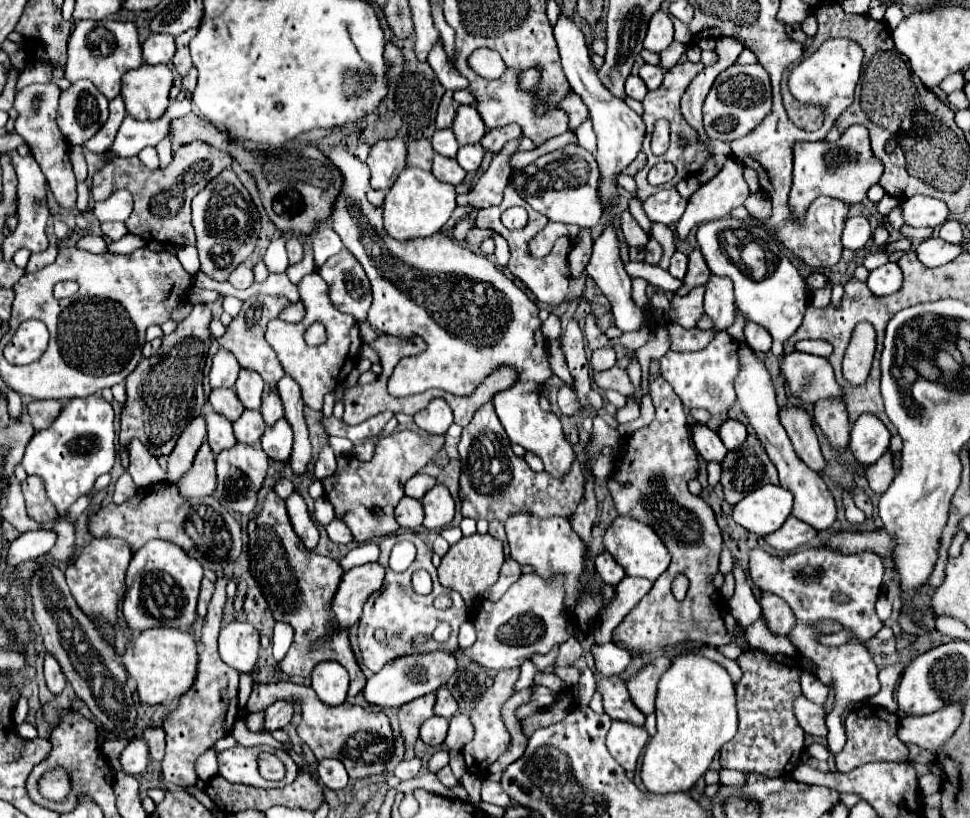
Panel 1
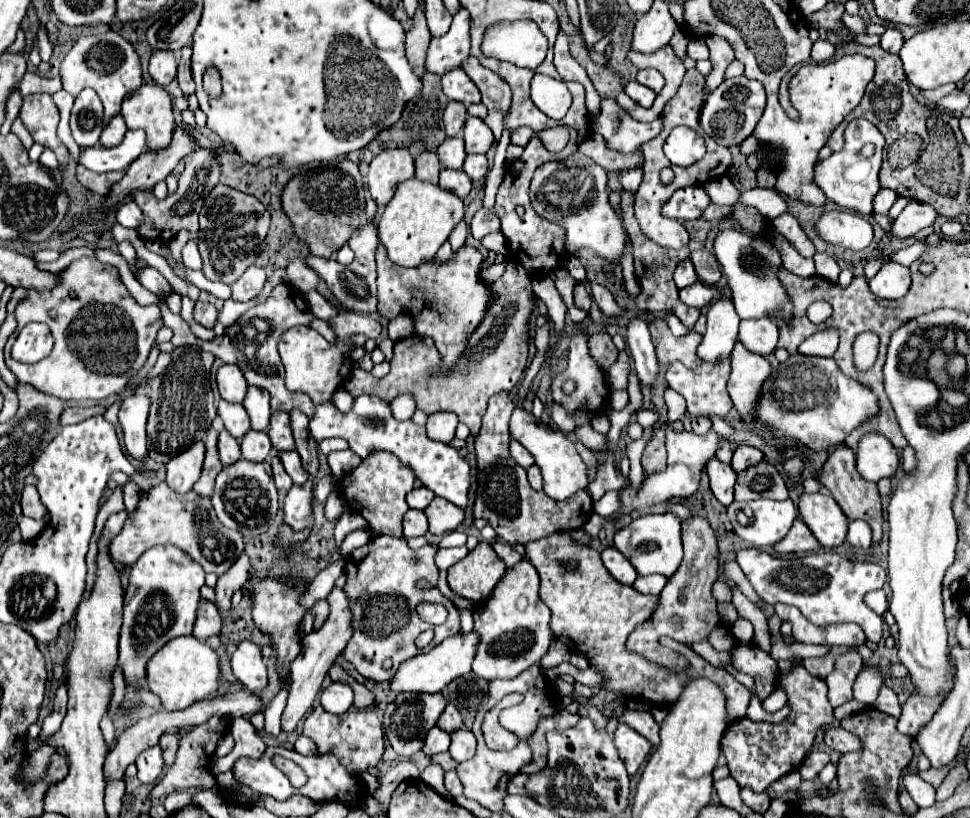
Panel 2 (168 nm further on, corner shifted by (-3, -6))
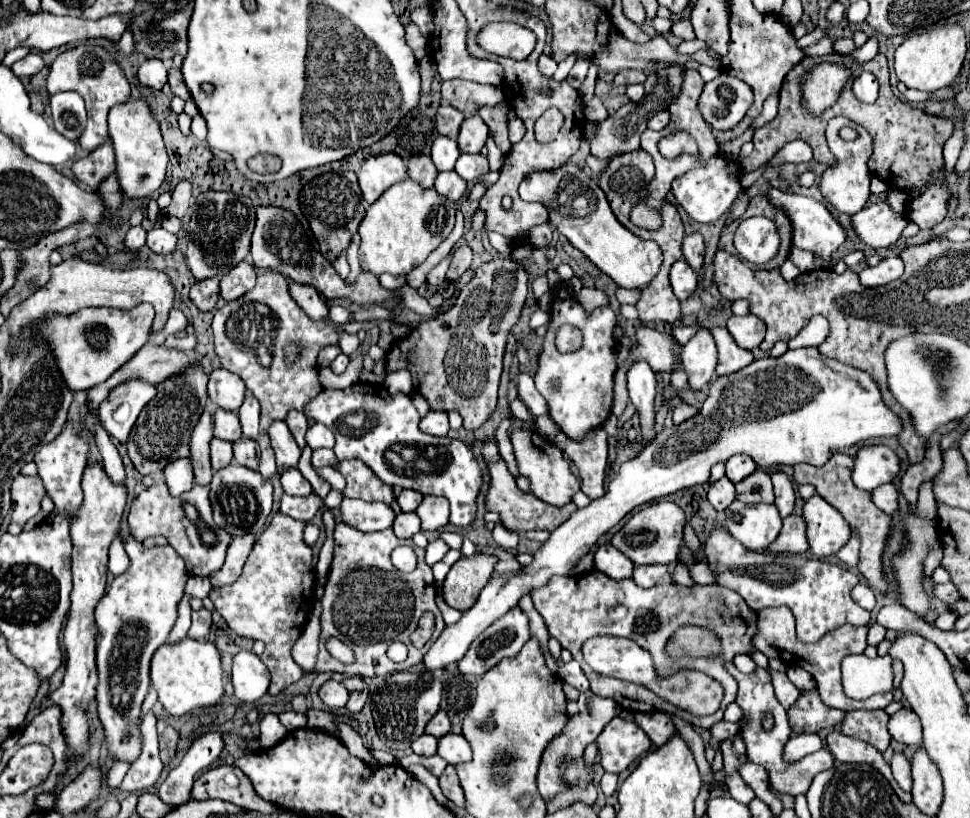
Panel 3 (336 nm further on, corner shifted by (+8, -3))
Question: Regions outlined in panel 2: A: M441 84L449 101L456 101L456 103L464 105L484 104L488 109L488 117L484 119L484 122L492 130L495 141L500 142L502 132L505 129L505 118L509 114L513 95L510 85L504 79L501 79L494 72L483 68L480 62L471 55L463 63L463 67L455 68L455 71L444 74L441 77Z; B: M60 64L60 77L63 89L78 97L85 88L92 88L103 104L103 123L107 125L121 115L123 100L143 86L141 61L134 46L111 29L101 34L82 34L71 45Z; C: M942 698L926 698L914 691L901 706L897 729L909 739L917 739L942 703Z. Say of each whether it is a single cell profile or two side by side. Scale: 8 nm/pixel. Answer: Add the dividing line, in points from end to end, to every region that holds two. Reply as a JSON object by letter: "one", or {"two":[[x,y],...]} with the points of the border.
{"A":{"two":[[463,67],[465,73],[480,92],[481,102]]},"B":"one","C":"one"}

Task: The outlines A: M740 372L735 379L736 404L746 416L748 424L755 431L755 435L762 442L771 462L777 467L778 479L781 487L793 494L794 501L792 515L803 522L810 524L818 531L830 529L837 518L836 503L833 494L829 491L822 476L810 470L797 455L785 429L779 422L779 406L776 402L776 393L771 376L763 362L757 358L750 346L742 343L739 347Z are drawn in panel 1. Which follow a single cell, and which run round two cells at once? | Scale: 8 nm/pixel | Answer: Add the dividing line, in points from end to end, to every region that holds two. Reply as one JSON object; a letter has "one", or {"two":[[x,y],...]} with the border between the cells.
{"A":"one"}

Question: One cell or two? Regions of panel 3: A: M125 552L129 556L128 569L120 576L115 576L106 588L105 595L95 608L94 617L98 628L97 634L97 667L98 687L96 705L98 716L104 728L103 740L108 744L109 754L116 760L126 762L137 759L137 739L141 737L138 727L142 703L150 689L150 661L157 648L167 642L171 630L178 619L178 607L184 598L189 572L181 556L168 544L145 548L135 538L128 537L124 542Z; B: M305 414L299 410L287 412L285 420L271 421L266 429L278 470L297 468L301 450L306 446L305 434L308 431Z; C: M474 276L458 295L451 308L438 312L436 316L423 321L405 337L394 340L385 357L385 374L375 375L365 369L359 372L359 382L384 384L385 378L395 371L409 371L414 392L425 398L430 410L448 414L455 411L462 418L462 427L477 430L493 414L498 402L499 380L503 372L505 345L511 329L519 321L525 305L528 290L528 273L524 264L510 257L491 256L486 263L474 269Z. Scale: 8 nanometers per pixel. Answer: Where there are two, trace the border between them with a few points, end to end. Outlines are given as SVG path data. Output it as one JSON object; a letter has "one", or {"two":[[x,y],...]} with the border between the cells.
{"A":"one","B":{"two":[[285,420],[288,431],[302,449]]},"C":"one"}

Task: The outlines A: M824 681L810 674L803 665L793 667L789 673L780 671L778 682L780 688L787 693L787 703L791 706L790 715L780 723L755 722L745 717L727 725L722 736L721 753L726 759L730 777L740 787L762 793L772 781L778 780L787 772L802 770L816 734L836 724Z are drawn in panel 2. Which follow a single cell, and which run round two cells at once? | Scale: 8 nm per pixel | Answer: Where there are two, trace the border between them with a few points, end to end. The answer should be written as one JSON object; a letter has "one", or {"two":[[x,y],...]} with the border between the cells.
{"A":"one"}

